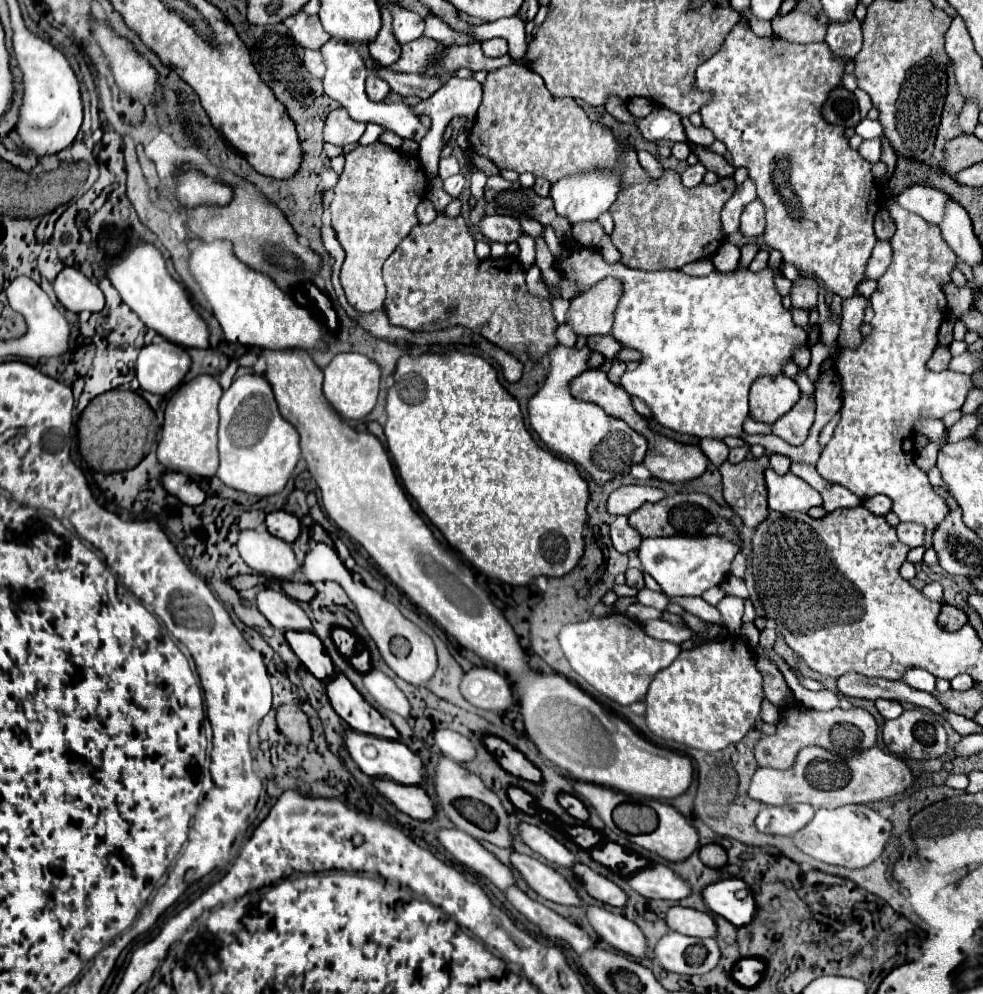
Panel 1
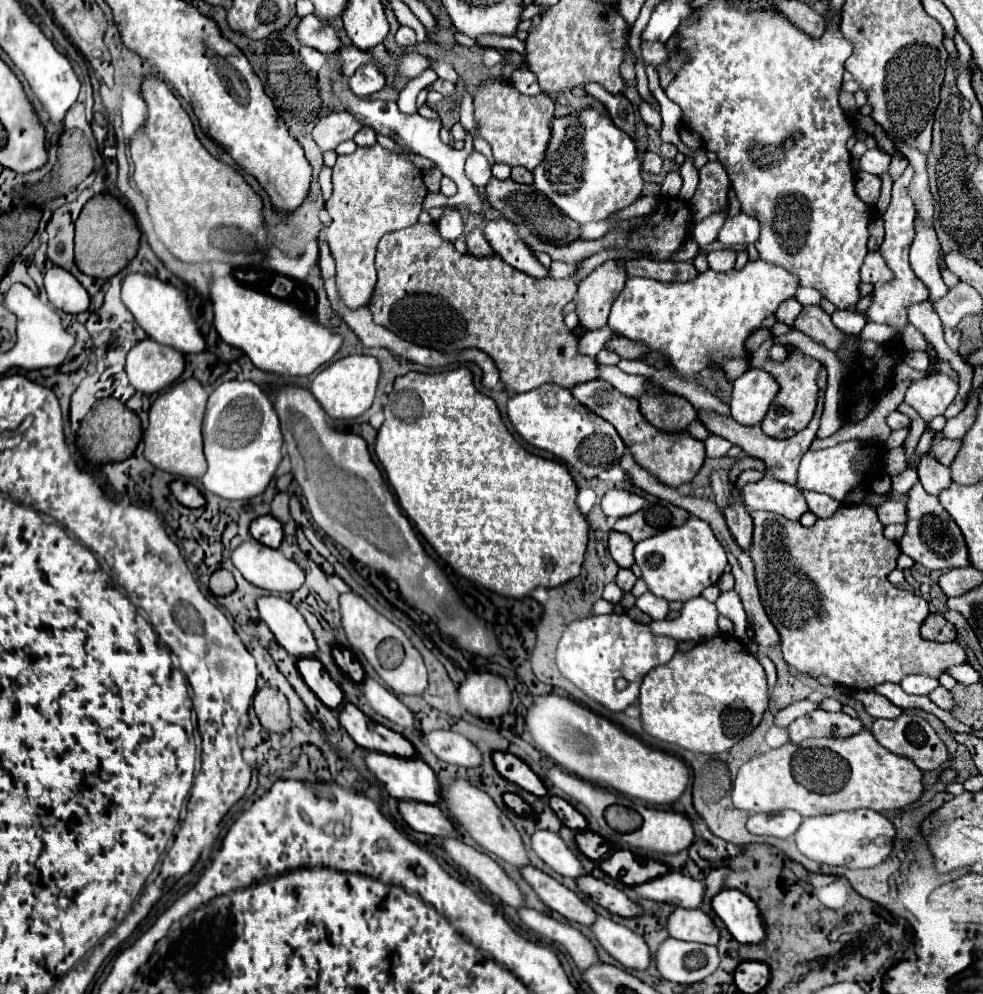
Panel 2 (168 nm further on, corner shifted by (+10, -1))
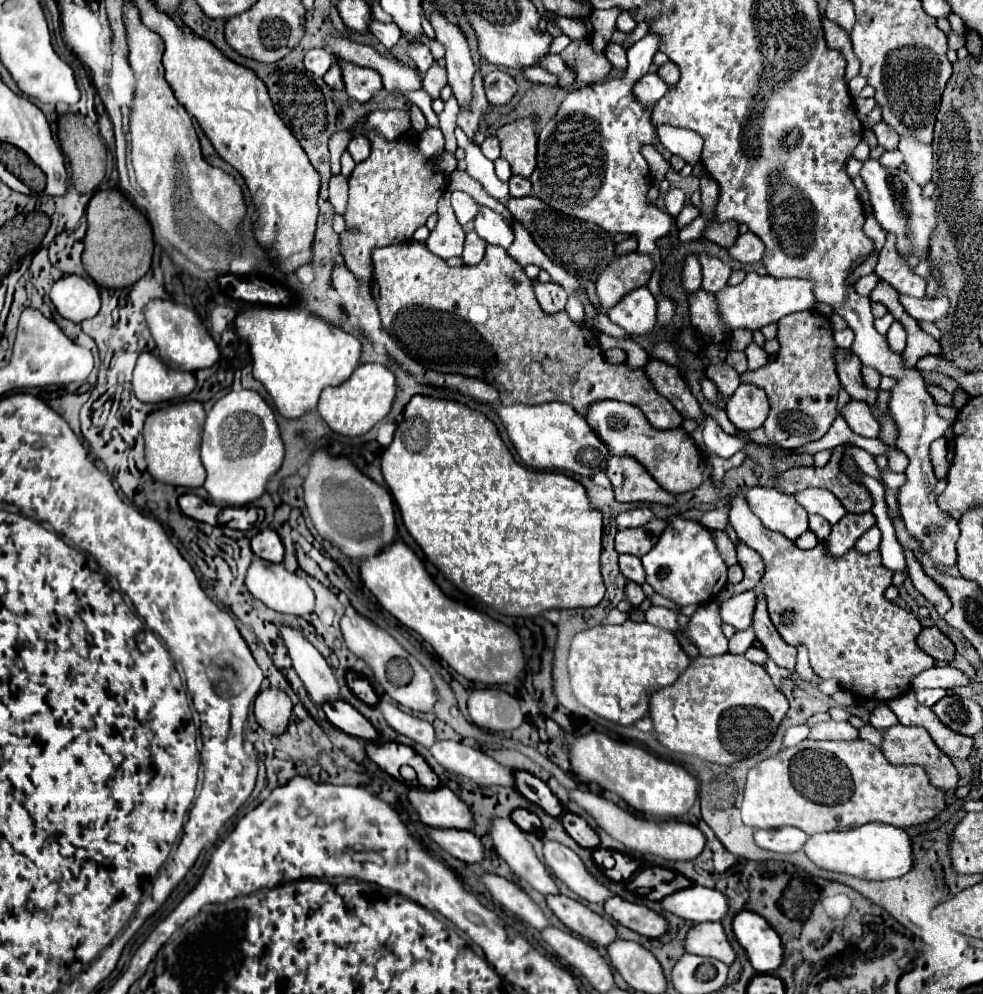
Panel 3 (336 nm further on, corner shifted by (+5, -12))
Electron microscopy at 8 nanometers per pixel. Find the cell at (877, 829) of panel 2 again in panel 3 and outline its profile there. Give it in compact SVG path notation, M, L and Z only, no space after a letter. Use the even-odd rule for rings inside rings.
M870 822L844 832L814 834L806 840L804 852L822 870L842 872L864 880L890 880L904 876L912 868L910 836L904 830L882 822Z

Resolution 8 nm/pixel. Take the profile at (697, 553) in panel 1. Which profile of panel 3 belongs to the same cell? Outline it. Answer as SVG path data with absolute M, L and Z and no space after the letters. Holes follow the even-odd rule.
M678 516L674 518L676 520L662 532L658 544L646 556L642 556L646 582L656 594L662 594L678 606L704 604L706 600L716 598L722 588L726 588L726 564L720 558L710 532L702 524L694 520L682 520Z

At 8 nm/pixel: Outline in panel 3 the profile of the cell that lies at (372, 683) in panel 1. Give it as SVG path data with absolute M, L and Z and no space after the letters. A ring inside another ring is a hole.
M386 700L378 702L378 710L382 712L382 716L384 716L384 720L388 722L390 728L408 736L410 740L414 740L414 742L418 742L426 748L430 748L436 742L434 728L432 728L430 722L426 722L426 720L414 716L414 714L408 714L408 712L400 710L398 706L386 702Z

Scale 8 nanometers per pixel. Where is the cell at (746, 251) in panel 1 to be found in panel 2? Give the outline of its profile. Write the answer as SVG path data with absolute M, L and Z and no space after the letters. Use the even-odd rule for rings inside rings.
M731 249L707 253L709 269L711 269L711 271L729 271L729 269L733 269L733 265L735 265L735 257L737 257L737 253L731 251Z

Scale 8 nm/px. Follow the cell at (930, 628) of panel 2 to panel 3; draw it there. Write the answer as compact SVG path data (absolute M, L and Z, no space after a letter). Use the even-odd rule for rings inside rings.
M936 626L934 628L924 628L920 632L920 636L916 638L916 642L934 660L950 662L954 658L954 654L956 654L954 642L948 636L944 636Z

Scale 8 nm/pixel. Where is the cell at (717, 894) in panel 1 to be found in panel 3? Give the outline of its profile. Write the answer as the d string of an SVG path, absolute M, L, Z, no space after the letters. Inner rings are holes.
M740 910L732 918L732 930L758 972L774 972L782 964L780 936L762 916L750 910Z

